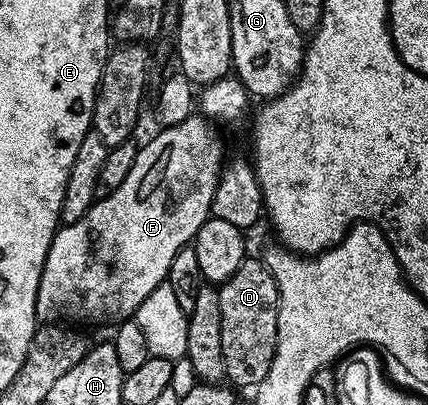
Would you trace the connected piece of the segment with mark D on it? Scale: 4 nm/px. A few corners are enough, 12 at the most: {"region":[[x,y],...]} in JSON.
{"region":[[247,257],[218,284],[221,357],[258,388],[279,340],[277,281]]}

